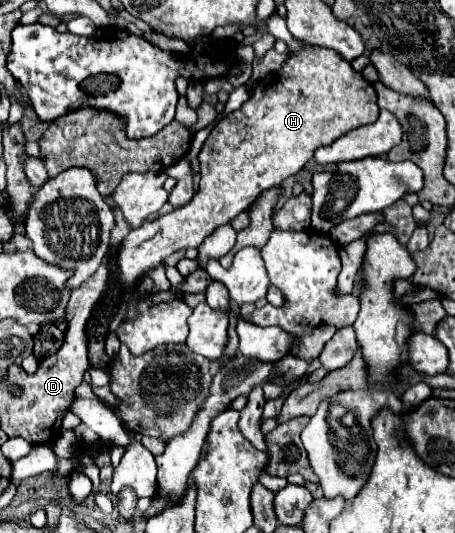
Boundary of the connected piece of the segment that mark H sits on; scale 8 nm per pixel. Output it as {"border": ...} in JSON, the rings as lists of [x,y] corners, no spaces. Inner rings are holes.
{"border":[[[308,46],[300,50],[298,54],[290,54],[278,72],[268,74],[264,80],[260,80],[254,86],[248,102],[244,102],[242,108],[222,116],[212,128],[208,140],[204,142],[200,150],[200,166],[202,166],[200,176],[204,178],[200,178],[200,188],[196,196],[192,198],[192,202],[188,202],[184,208],[172,210],[166,216],[160,216],[154,222],[142,224],[138,230],[132,230],[124,238],[120,254],[118,254],[118,272],[120,272],[120,282],[126,286],[126,296],[123,296],[120,310],[110,323],[110,331],[114,332],[124,320],[128,300],[130,300],[130,288],[144,272],[156,268],[162,260],[166,260],[176,250],[198,248],[204,242],[204,238],[212,234],[214,228],[228,224],[240,212],[248,210],[250,204],[262,192],[282,184],[288,176],[294,176],[314,156],[316,148],[330,146],[348,130],[372,124],[378,112],[380,108],[376,102],[374,84],[364,80],[362,72],[356,72],[350,66],[350,62],[344,60],[332,48]]]}

